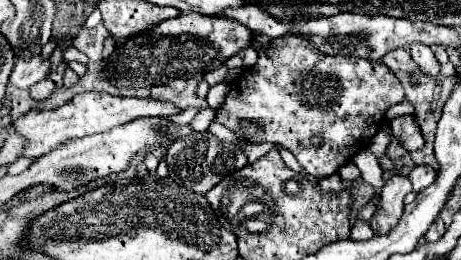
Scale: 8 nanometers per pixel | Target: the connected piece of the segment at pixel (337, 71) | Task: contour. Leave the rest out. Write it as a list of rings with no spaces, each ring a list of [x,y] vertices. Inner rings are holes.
[[[287,34],[287,36],[281,36],[281,38],[271,40],[269,56],[259,54],[257,64],[255,64],[253,68],[245,68],[245,70],[231,82],[231,92],[227,94],[223,106],[217,110],[215,120],[221,122],[223,126],[227,126],[227,128],[233,130],[233,132],[239,128],[239,122],[241,122],[241,120],[249,120],[249,122],[255,122],[257,126],[263,126],[263,134],[259,134],[259,142],[271,142],[271,144],[275,144],[275,146],[287,148],[287,150],[299,160],[299,164],[305,168],[307,174],[311,174],[311,176],[315,176],[315,178],[327,178],[327,176],[335,174],[343,164],[347,164],[349,160],[353,160],[353,156],[355,156],[361,148],[367,148],[367,146],[369,146],[371,138],[373,138],[373,136],[379,132],[379,128],[381,128],[383,112],[385,112],[389,106],[399,104],[399,102],[403,102],[403,100],[405,100],[405,98],[403,98],[403,88],[399,86],[399,80],[389,74],[389,70],[387,70],[387,66],[385,66],[383,62],[373,62],[373,60],[365,60],[365,58],[361,60],[361,58],[345,58],[345,56],[325,56],[325,54],[321,54],[319,50],[315,50],[315,46],[311,46],[311,42],[303,40],[301,36],[289,36],[289,34]],[[313,136],[319,136],[319,138],[321,138],[321,146],[315,146],[315,144],[311,142]]]

